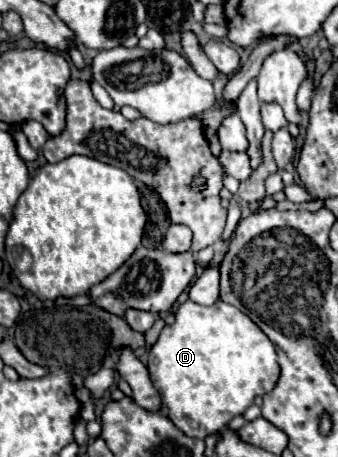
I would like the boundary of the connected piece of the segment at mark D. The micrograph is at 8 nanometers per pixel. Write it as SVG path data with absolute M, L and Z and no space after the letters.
M186 300L176 310L174 326L164 326L156 344L150 348L148 372L154 388L162 396L164 414L186 436L204 440L208 434L220 432L234 416L244 414L244 410L254 402L256 396L264 396L266 392L270 392L280 376L280 366L276 362L274 344L238 308L224 304L222 300L212 306L202 306Z

